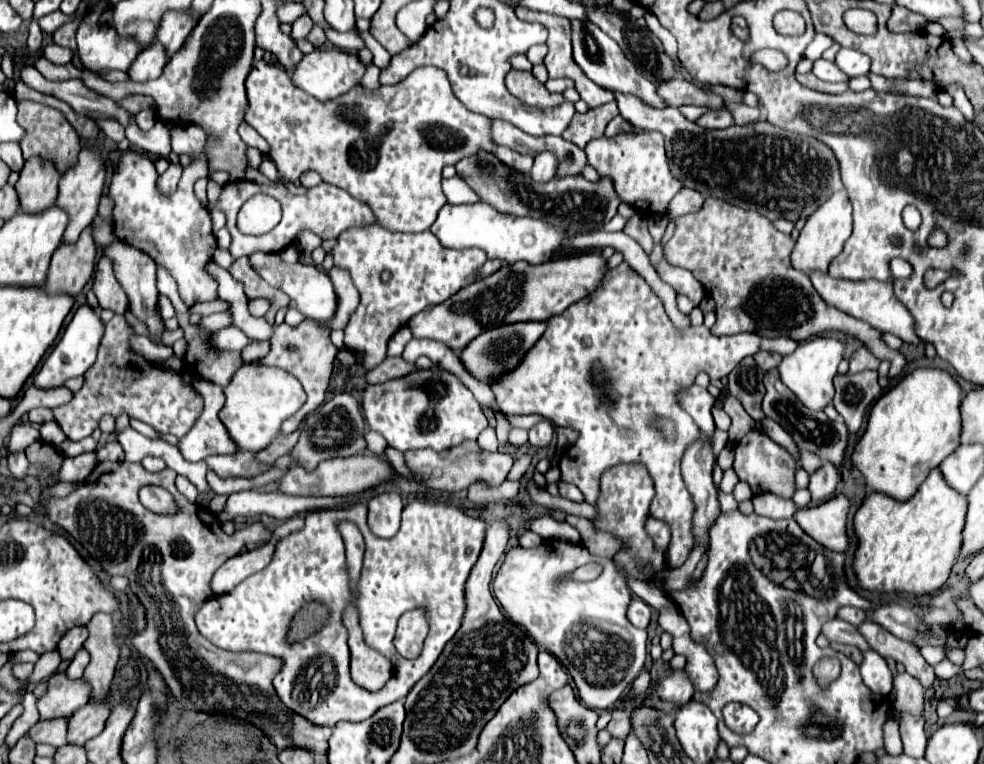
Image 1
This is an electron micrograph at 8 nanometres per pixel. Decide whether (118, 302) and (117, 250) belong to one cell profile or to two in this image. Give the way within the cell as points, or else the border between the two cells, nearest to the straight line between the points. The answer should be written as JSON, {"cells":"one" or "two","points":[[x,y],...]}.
{"cells":"two","points":[[104,256],[112,260],[114,275],[128,296],[130,309]]}

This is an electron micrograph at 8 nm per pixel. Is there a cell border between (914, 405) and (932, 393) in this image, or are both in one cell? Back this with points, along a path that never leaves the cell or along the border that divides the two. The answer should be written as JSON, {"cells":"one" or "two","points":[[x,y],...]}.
{"cells":"one","points":[[919,396]]}

